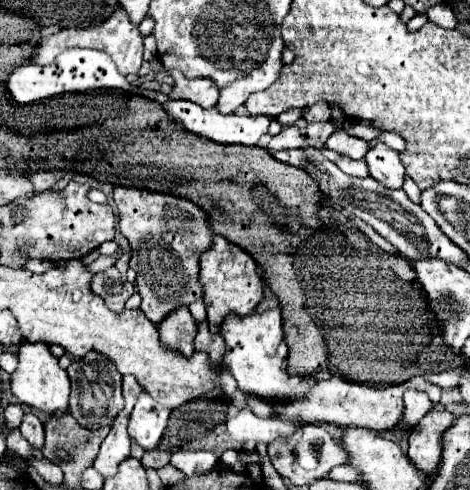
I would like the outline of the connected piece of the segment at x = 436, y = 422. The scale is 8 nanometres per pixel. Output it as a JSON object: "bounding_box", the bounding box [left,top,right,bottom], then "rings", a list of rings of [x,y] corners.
{"bounding_box":[408,408,454,474],"rings":[[[432,408],[410,432],[408,456],[426,474],[434,474],[440,462],[440,438],[446,428],[450,428],[454,416],[448,410]]]}

